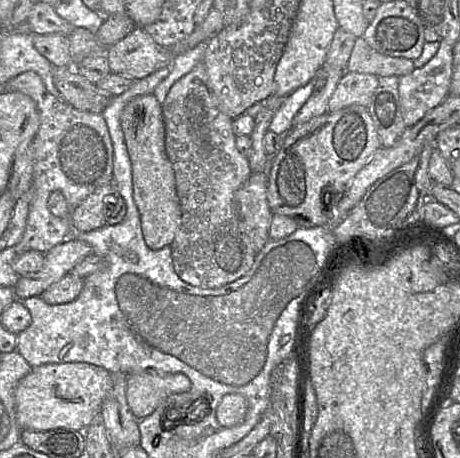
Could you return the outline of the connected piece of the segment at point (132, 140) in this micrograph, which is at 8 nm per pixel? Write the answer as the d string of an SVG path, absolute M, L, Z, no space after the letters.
M154 93L136 96L124 107L120 123L132 164L133 197L141 217L147 246L159 250L170 245L181 223L181 207L173 166L165 148L165 125L161 104Z

